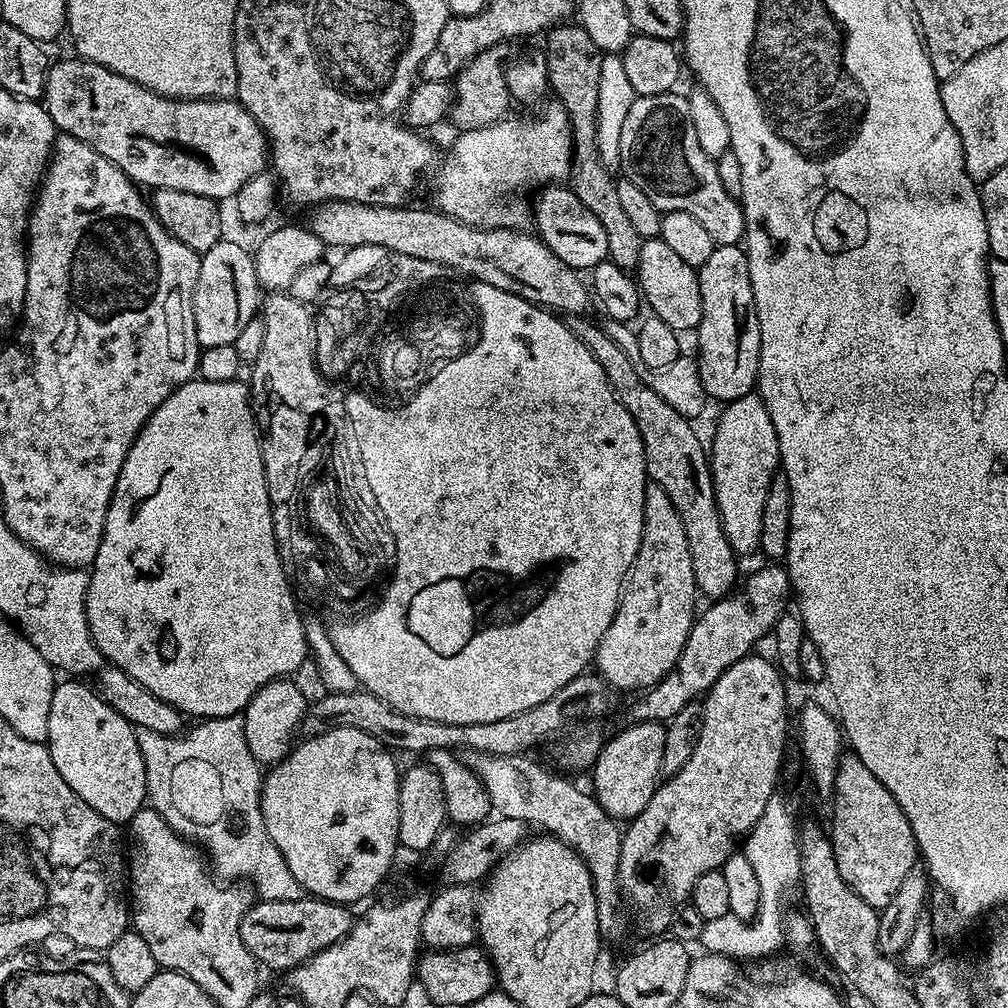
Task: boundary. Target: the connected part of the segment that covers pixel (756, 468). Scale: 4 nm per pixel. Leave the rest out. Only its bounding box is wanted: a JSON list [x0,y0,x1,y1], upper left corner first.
[710,394,780,554]

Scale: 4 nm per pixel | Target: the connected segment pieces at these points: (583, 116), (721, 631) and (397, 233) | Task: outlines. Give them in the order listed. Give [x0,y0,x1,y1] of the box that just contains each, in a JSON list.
[[544,22,644,271],[632,562,792,721],[310,200,590,316]]

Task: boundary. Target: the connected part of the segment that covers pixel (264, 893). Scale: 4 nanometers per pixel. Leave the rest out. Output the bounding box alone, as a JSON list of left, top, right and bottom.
[138,715,302,902]

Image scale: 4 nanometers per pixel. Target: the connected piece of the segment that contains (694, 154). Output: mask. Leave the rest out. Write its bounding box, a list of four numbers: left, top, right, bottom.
[620,90,744,245]

